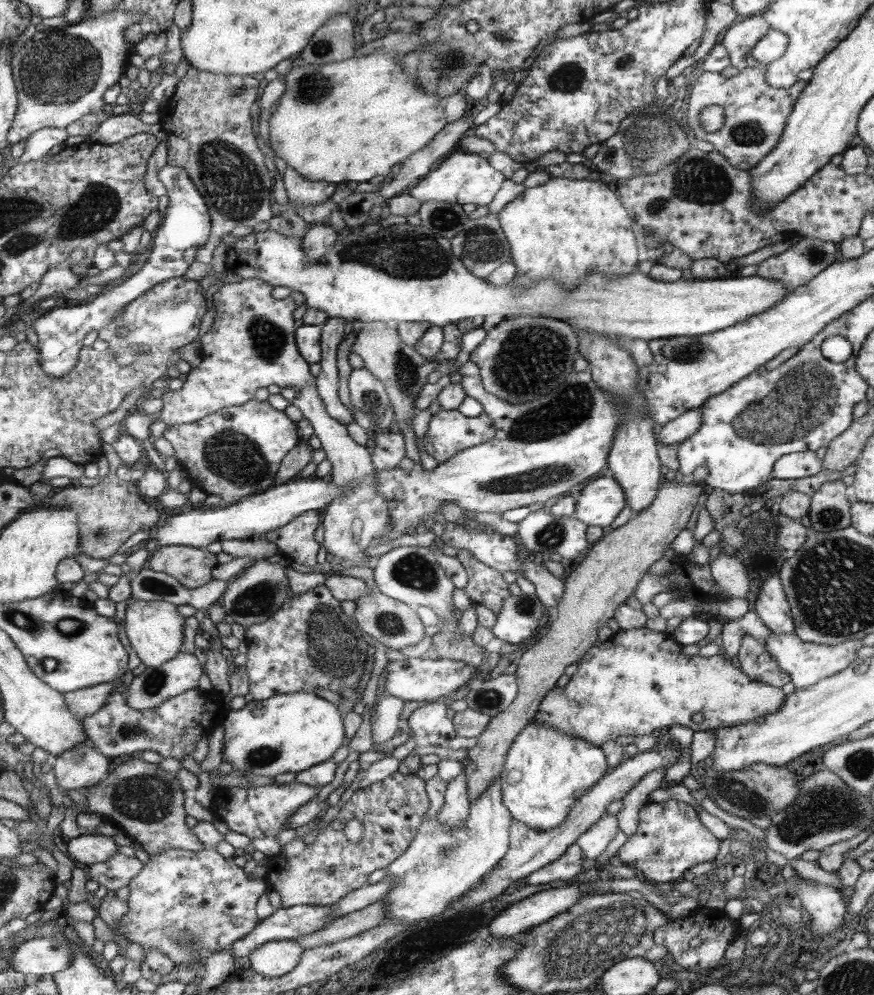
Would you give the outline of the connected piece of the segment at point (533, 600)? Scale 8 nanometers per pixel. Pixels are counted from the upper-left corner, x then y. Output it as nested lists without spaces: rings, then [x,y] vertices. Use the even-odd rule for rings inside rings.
[[[522,593],[522,596],[510,594],[496,614],[492,633],[503,640],[505,645],[515,647],[534,634],[534,630],[538,628],[538,620],[542,618],[542,608],[544,605],[536,593]]]

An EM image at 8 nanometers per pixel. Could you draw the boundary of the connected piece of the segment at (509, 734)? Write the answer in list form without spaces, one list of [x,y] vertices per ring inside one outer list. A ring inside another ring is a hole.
[[[669,477],[656,496],[655,503],[591,544],[586,558],[577,562],[573,572],[564,580],[564,594],[556,605],[558,618],[550,622],[546,635],[520,658],[516,669],[519,691],[514,702],[504,712],[491,717],[484,732],[477,736],[477,744],[468,749],[468,755],[461,762],[471,800],[484,794],[492,780],[500,776],[512,743],[535,718],[544,696],[554,692],[558,678],[566,672],[566,666],[578,662],[594,643],[600,641],[598,628],[608,626],[608,620],[614,617],[619,604],[635,594],[640,580],[667,554],[670,544],[686,529],[694,507],[704,499],[704,491],[706,487],[703,484],[691,479]]]

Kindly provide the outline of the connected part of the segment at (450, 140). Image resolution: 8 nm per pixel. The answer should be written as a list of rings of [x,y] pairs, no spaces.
[[[464,116],[462,120],[447,122],[422,150],[414,152],[408,160],[404,161],[404,164],[401,164],[398,174],[393,175],[391,182],[378,190],[378,195],[389,200],[402,194],[404,188],[416,186],[442,162],[442,159],[451,154],[451,148],[456,146],[464,134],[471,133],[474,127],[473,122],[474,119],[470,116]]]

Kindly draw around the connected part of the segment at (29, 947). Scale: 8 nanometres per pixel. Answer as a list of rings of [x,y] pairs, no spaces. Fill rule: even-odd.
[[[32,938],[16,946],[10,960],[10,968],[31,979],[46,974],[54,976],[56,972],[69,968],[71,957],[71,943],[57,939]]]

